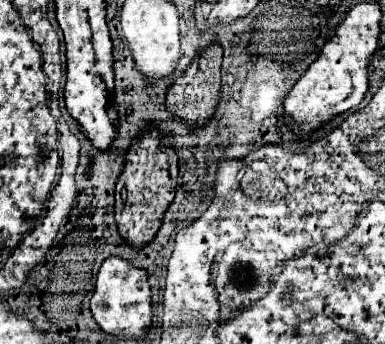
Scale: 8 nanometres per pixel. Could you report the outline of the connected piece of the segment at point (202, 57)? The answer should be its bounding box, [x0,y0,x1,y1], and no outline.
[165,42,223,124]

